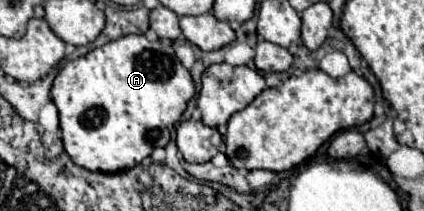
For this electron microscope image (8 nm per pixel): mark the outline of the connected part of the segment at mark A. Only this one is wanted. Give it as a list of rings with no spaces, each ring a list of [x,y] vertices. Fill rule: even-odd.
[[[125,35],[93,49],[85,57],[67,61],[57,73],[51,89],[53,103],[57,105],[61,117],[65,151],[77,165],[103,173],[131,169],[149,157],[155,147],[165,147],[169,143],[171,129],[183,115],[193,95],[193,77],[177,59],[171,41],[149,41],[145,35]]]

